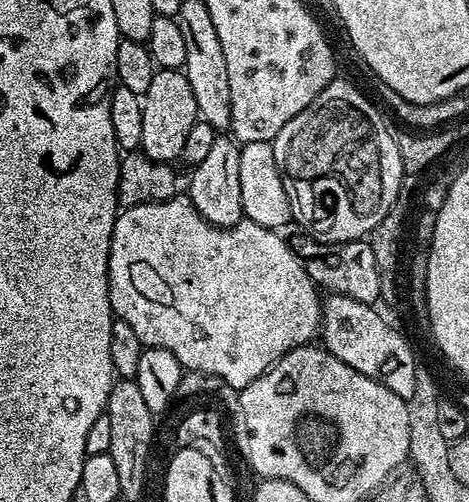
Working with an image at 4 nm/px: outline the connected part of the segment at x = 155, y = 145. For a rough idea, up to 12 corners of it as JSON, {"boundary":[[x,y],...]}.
{"boundary":[[156,70],[143,96],[141,150],[171,163],[200,122],[182,70]]}

